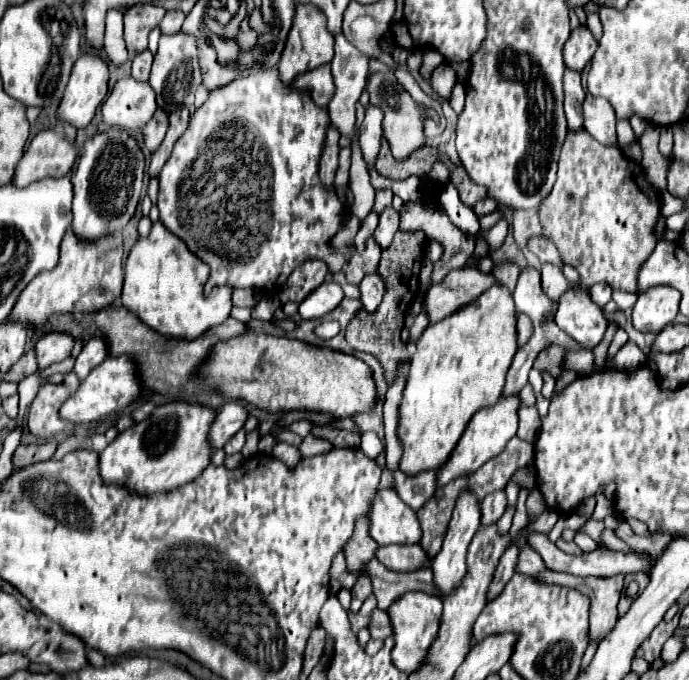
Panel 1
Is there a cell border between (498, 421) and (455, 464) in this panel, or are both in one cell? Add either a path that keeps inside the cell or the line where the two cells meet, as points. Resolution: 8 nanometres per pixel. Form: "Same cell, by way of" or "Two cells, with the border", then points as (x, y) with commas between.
Same cell, by way of (480, 432)

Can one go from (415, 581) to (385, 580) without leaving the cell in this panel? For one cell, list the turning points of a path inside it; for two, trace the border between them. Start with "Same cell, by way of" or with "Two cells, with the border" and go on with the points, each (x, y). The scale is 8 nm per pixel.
Same cell, by way of (400, 578)

